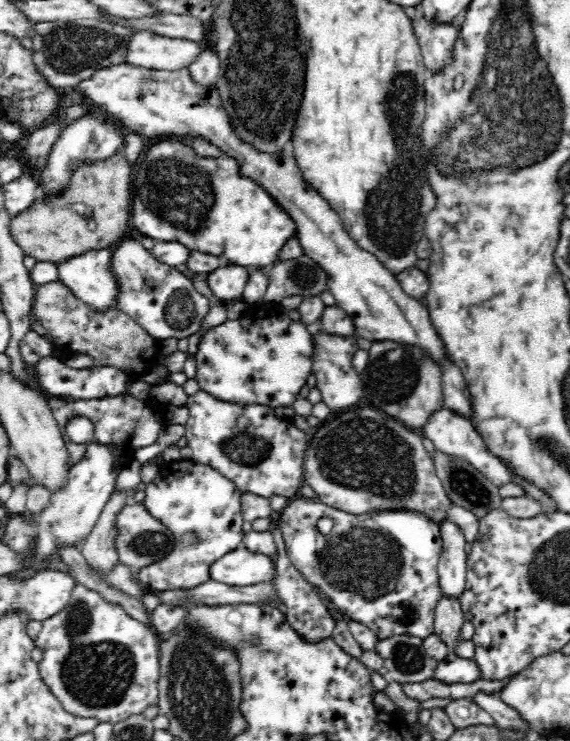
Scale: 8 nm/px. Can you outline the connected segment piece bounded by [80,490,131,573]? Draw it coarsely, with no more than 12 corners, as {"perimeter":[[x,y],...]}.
{"perimeter":[[125,490],[108,498],[96,526],[80,544],[96,573],[119,562],[115,518],[131,503]]}

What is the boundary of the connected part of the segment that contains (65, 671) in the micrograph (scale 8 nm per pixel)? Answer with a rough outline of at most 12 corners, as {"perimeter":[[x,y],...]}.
{"perimeter":[[77,582],[35,646],[64,710],[158,704],[159,635]]}

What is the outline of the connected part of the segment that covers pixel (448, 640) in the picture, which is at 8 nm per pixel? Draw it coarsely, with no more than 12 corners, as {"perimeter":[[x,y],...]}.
{"perimeter":[[459,598],[436,603],[434,633],[448,645],[458,644],[464,619]]}

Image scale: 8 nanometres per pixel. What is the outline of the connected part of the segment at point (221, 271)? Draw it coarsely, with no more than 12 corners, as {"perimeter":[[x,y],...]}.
{"perimeter":[[230,264],[209,272],[210,292],[224,301],[241,298],[246,267]]}

